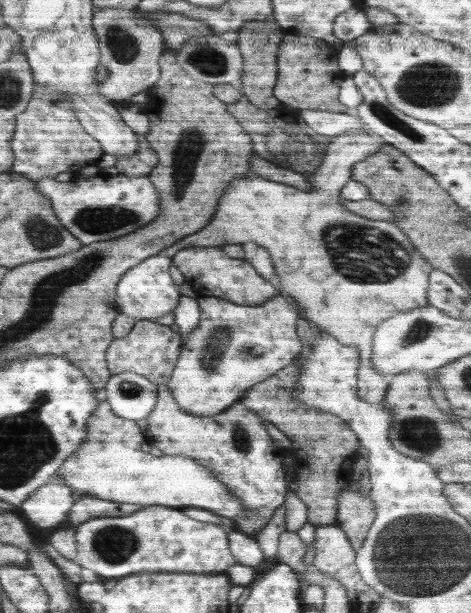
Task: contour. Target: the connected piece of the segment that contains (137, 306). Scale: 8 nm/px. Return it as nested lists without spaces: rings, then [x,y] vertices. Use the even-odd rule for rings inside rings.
[[[164,252],[149,256],[139,262],[134,268],[122,275],[115,289],[115,299],[120,313],[134,317],[135,320],[153,321],[160,318],[178,306],[180,291],[176,290],[176,284],[170,277],[170,266],[173,260]]]

